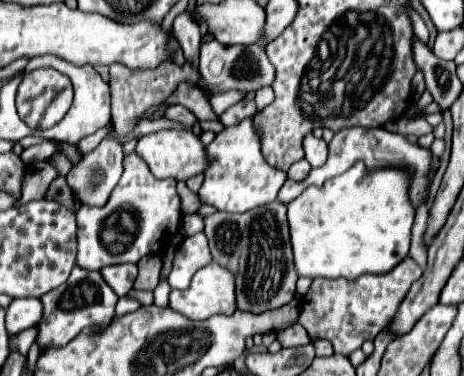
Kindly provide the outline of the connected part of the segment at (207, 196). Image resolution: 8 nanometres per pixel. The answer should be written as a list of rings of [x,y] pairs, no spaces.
[[[245,119],[239,125],[227,127],[225,131],[217,133],[217,137],[205,149],[209,155],[209,169],[205,169],[205,181],[199,189],[201,203],[213,205],[217,207],[217,211],[245,213],[277,199],[287,173],[277,171],[265,163],[251,119]]]

